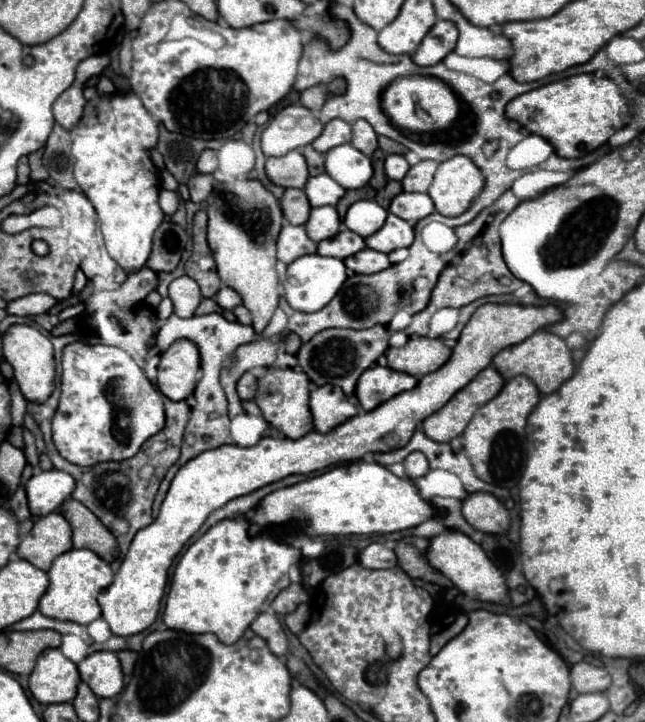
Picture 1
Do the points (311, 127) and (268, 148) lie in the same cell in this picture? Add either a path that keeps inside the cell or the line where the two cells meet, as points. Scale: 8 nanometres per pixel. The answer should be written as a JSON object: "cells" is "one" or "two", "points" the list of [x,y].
{"cells":"one","points":[[291,140]]}

